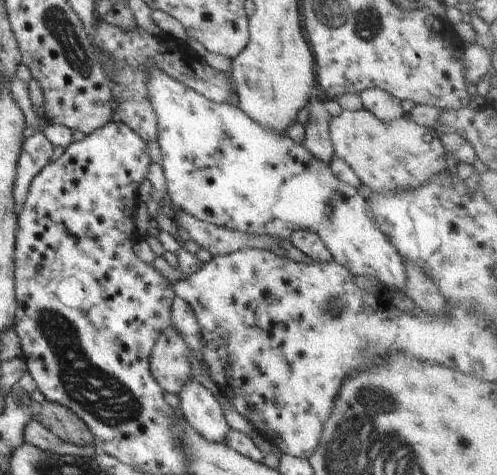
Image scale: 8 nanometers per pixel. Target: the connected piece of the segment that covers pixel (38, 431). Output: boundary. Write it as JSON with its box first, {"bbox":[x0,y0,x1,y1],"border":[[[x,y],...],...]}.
{"bbox":[23,418,96,458],"border":[[[32,418],[25,425],[23,438],[25,443],[32,444],[39,450],[53,454],[91,458],[96,454],[94,446],[78,447],[57,438],[53,432],[45,428],[36,418]]]}

